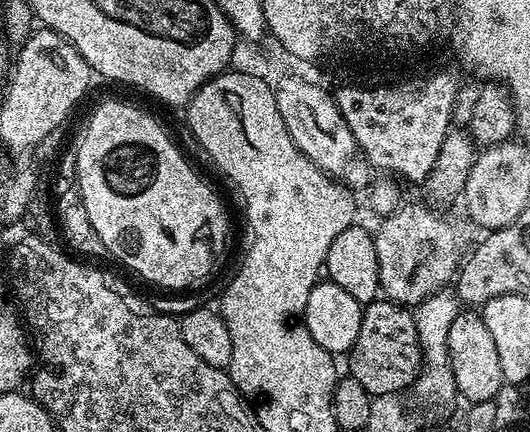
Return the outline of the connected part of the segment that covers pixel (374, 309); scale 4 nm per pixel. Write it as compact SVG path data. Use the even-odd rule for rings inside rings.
M377 299L363 306L362 327L358 327L358 339L346 354L347 372L373 397L403 394L403 389L413 386L420 376L422 358L416 318L411 308L395 301Z

